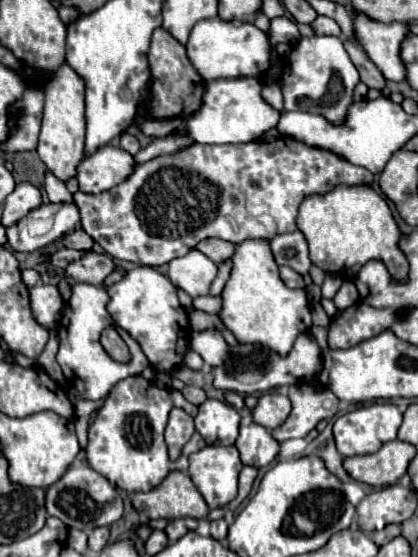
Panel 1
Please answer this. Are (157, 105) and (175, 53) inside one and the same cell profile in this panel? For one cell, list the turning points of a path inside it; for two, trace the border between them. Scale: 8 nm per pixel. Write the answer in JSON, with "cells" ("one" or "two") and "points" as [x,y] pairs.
{"cells":"one","points":[[170,80]]}

